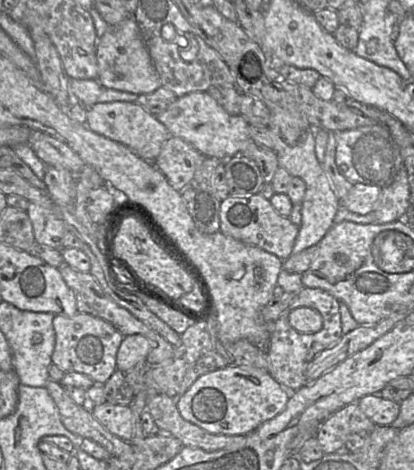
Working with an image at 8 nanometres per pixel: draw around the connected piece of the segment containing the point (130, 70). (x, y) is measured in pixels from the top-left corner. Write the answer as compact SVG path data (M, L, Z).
M132 16L115 26L110 26L106 33L99 38L96 59L97 80L106 88L140 95L154 92L162 86L140 29Z

